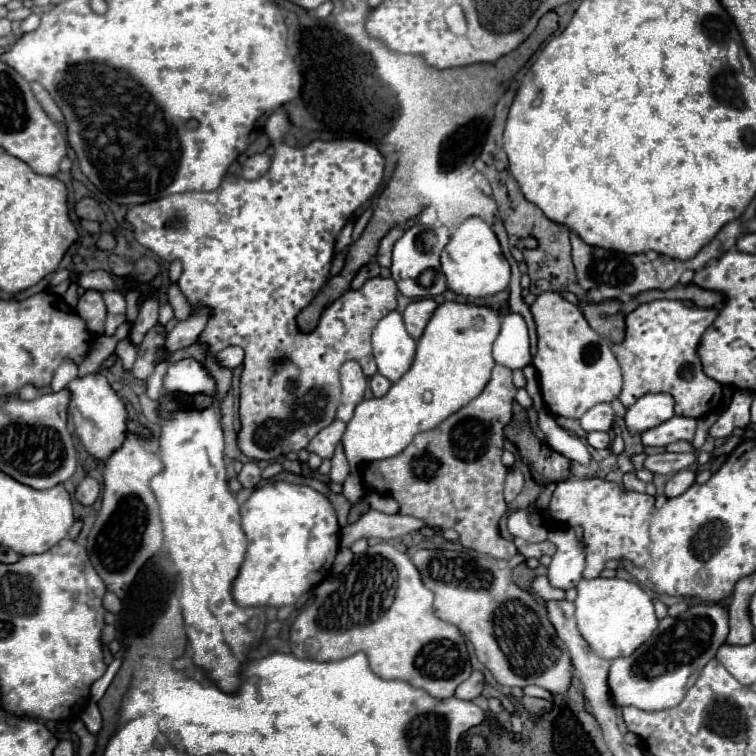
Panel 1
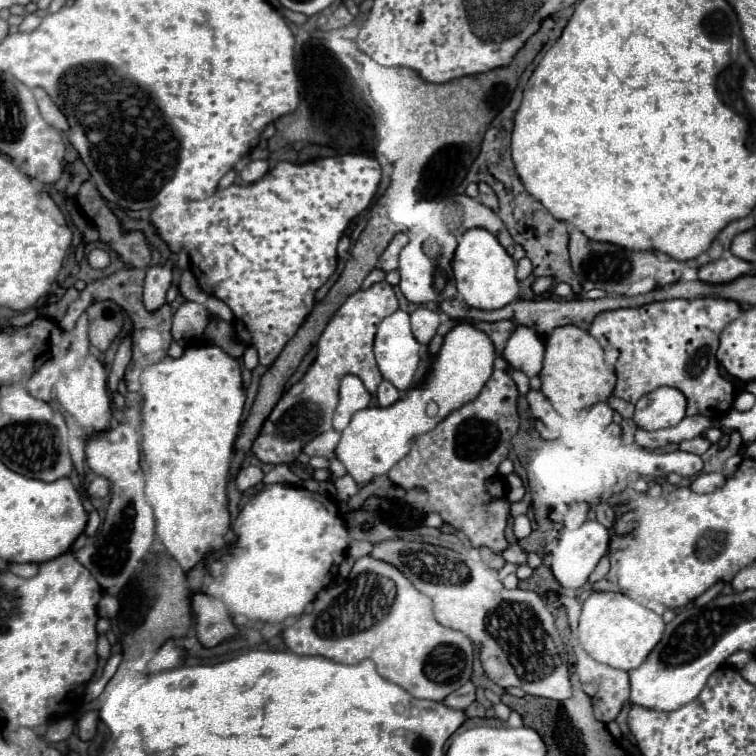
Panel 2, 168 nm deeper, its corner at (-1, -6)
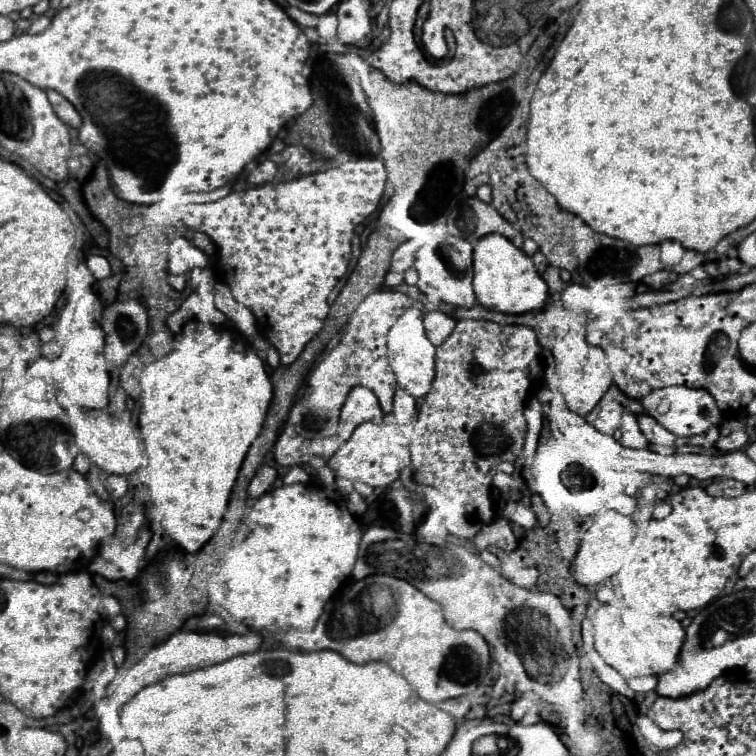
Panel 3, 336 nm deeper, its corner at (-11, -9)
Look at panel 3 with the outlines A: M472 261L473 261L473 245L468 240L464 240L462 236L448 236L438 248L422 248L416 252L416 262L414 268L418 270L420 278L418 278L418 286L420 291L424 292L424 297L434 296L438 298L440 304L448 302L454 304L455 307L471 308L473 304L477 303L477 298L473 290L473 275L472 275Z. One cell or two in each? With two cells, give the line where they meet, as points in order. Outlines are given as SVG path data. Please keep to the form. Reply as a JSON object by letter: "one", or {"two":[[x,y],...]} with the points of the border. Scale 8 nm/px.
{"A":"one"}

